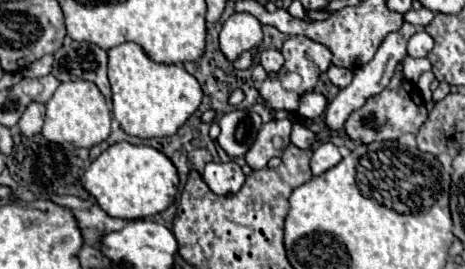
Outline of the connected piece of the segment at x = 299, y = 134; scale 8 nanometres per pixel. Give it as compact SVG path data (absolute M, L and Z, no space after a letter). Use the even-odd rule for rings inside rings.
M294 124L292 126L292 134L290 134L290 142L302 150L310 150L310 146L314 144L316 136L310 128L306 128L304 124Z

